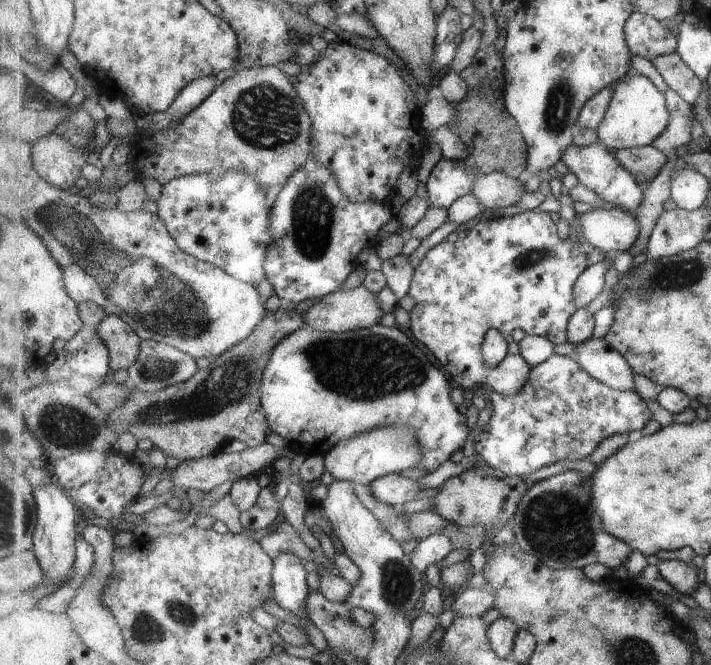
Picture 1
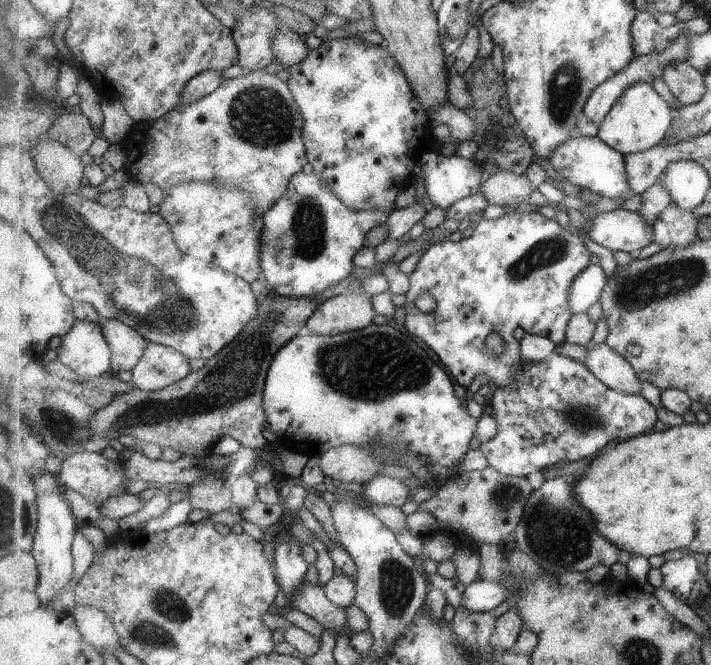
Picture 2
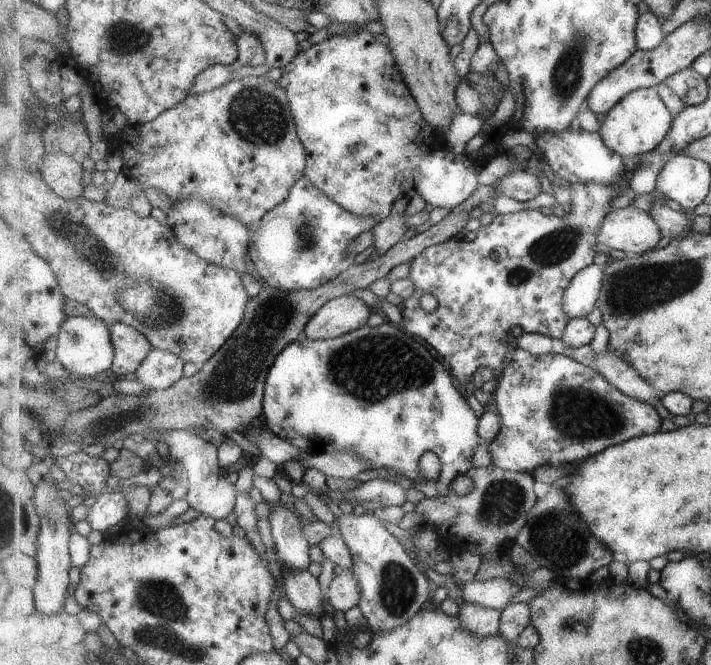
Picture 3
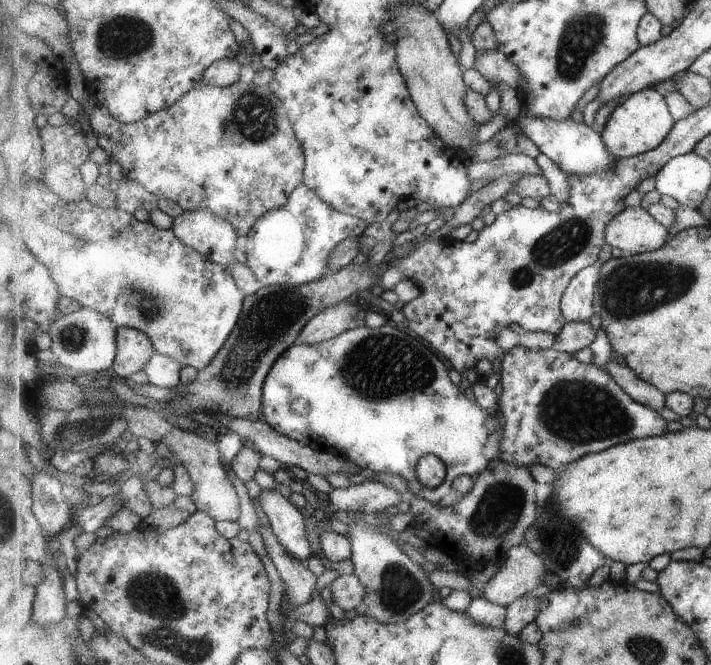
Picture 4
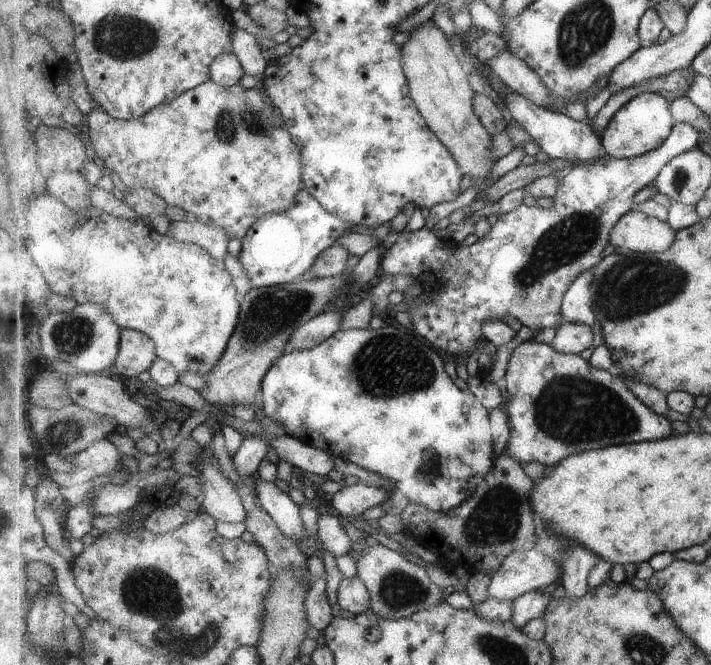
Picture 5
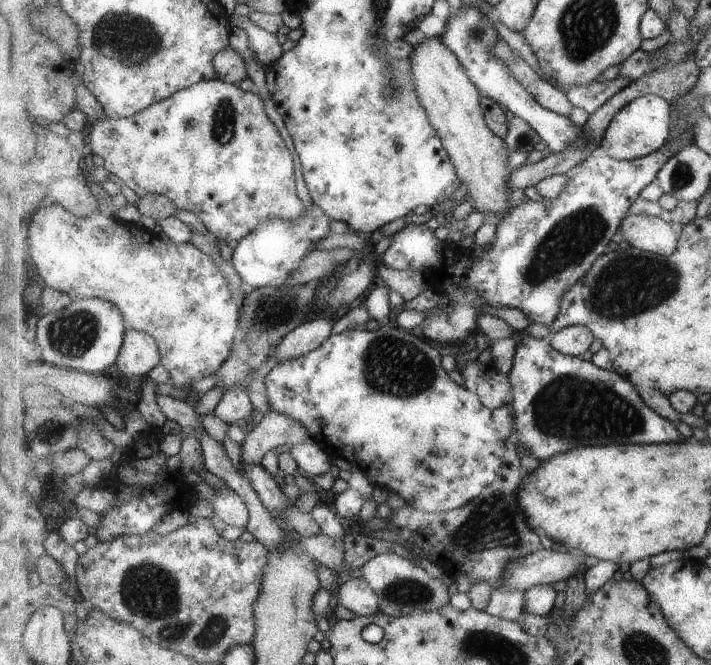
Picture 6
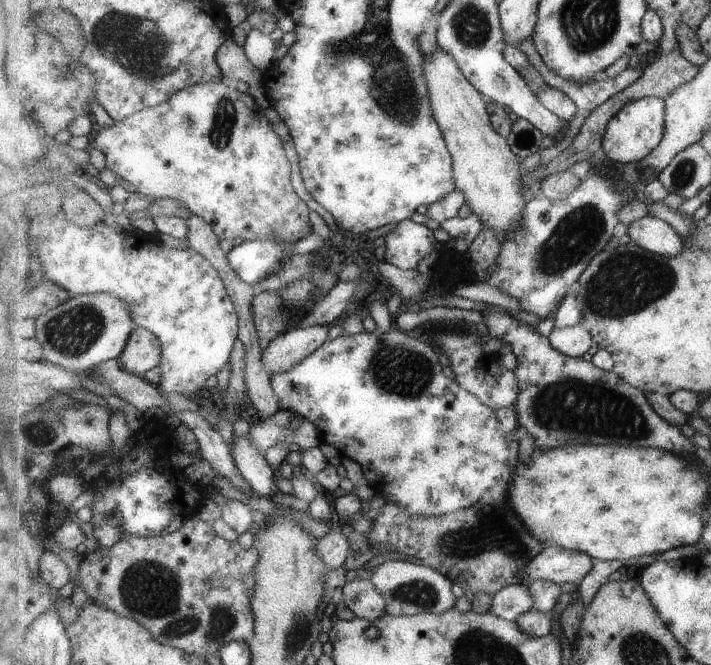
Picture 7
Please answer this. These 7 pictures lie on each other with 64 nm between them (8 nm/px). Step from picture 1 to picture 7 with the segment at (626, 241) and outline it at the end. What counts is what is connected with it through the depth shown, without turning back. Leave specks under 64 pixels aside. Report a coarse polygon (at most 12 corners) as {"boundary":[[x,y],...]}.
{"boundary":[[651,215],[633,221],[631,242],[675,258],[686,241],[677,230]]}

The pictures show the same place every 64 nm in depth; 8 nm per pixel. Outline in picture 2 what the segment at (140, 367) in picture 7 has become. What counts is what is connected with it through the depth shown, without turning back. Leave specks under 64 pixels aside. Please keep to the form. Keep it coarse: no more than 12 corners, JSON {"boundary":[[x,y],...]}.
{"boundary":[[120,320],[102,325],[113,351],[112,375],[132,371],[149,342]]}

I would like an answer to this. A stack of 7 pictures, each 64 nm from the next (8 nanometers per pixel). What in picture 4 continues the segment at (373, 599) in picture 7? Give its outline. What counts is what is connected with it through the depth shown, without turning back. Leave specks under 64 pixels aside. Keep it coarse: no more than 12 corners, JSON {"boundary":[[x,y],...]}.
{"boundary":[[356,574],[339,575],[331,598],[343,611],[357,611],[367,590]]}

